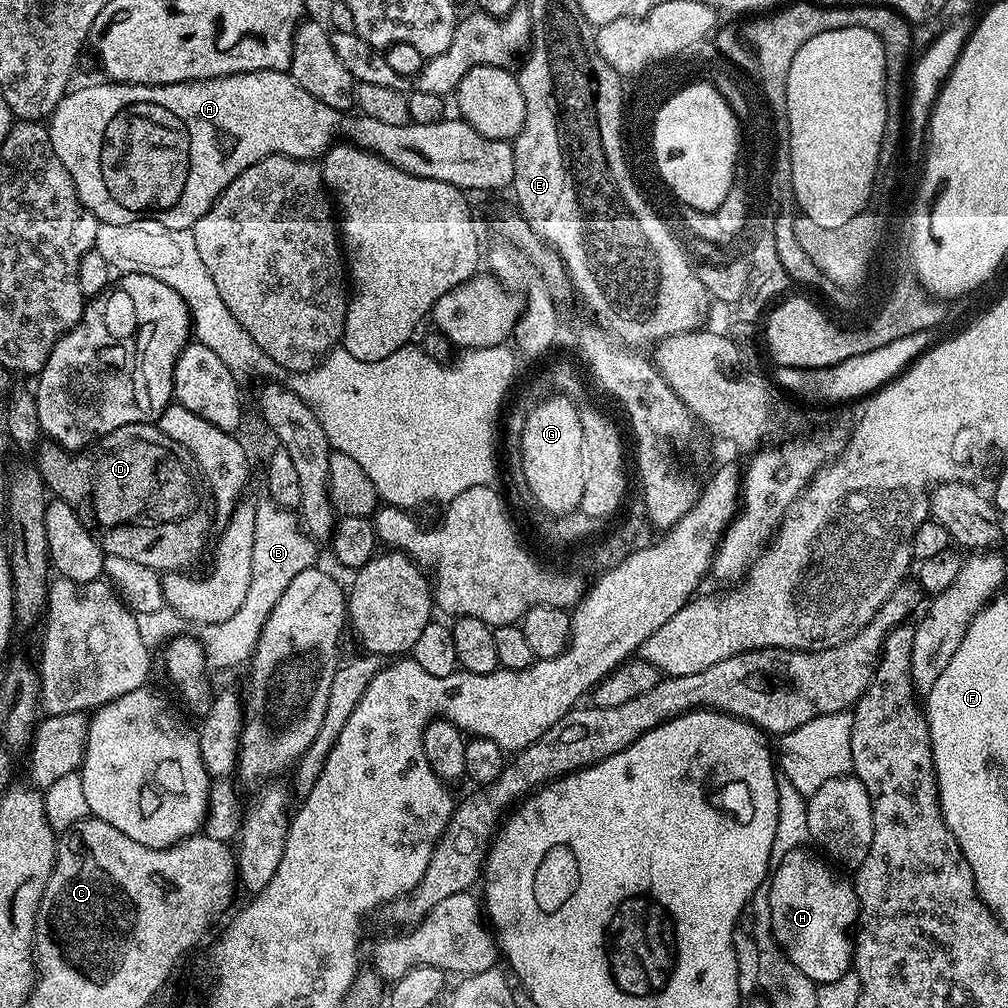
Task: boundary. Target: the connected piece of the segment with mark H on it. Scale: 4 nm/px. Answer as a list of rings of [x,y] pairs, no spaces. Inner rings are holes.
[[[799,847],[785,851],[781,855],[784,857],[775,861],[766,887],[770,898],[772,937],[783,948],[784,957],[819,986],[842,978],[853,967],[854,929],[856,917],[860,914],[860,903],[856,897],[855,883],[849,877],[847,880],[846,877],[839,876],[831,863],[823,864],[818,857],[804,851],[808,850]]]

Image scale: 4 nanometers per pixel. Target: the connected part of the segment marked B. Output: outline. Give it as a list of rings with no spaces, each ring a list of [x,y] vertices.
[[[269,500],[256,504],[252,573],[244,603],[228,620],[203,625],[198,632],[209,669],[230,668],[251,659],[265,618],[269,616],[286,586],[290,586],[290,582],[294,582],[294,578],[298,578],[302,570],[317,563],[315,547],[317,545],[310,539],[307,531],[302,530],[301,521],[295,511],[280,508]]]

